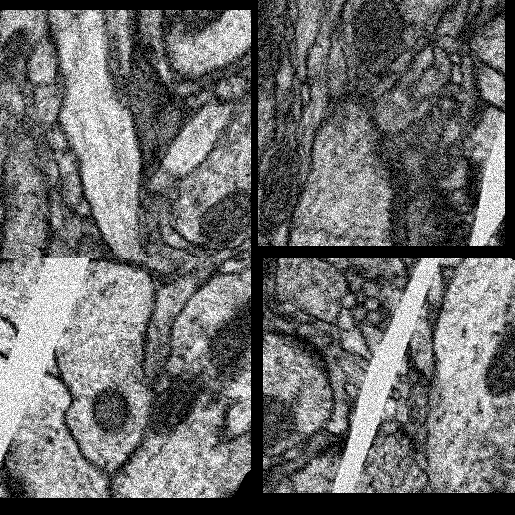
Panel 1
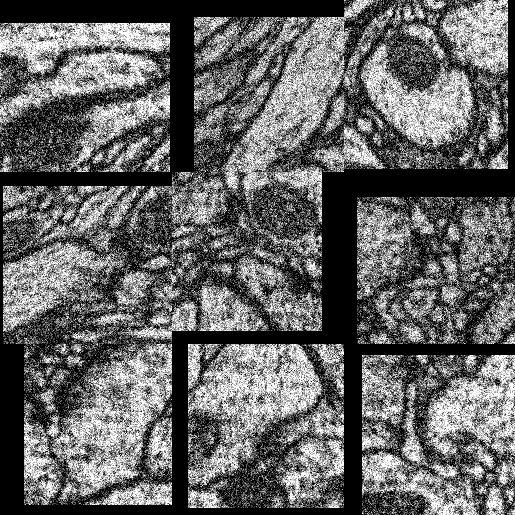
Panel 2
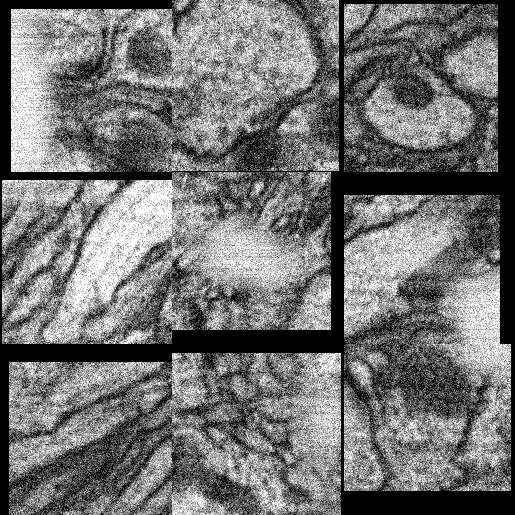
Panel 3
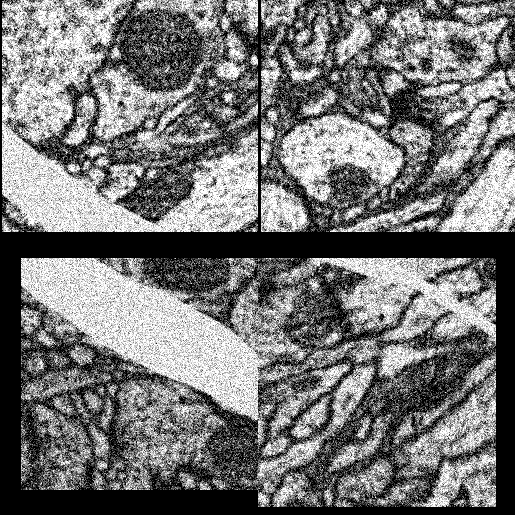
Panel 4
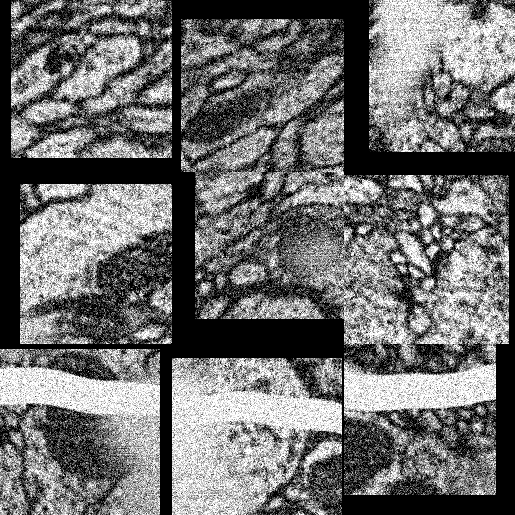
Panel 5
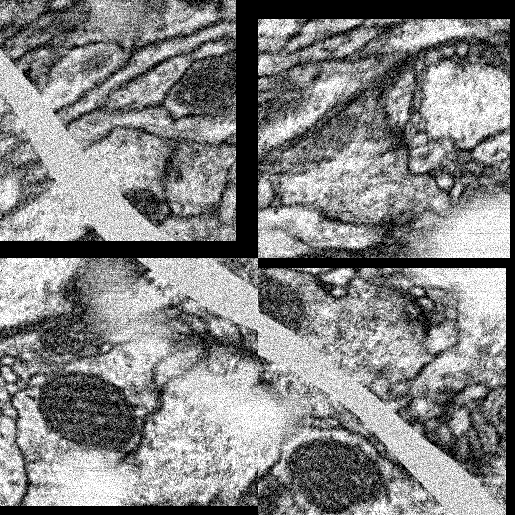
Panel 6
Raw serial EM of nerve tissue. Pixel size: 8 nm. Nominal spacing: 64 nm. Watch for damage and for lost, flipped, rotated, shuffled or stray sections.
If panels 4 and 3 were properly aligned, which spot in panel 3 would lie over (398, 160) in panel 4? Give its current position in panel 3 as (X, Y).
(370, 107)

